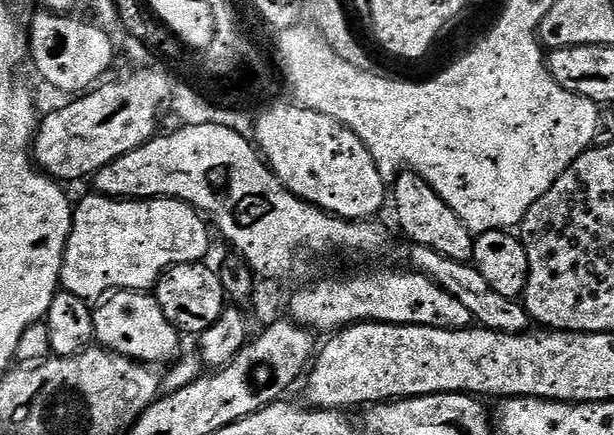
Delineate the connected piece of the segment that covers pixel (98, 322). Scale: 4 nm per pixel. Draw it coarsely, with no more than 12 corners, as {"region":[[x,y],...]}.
{"region":[[110,294],[95,339],[136,363],[165,365],[182,336],[152,294]]}

